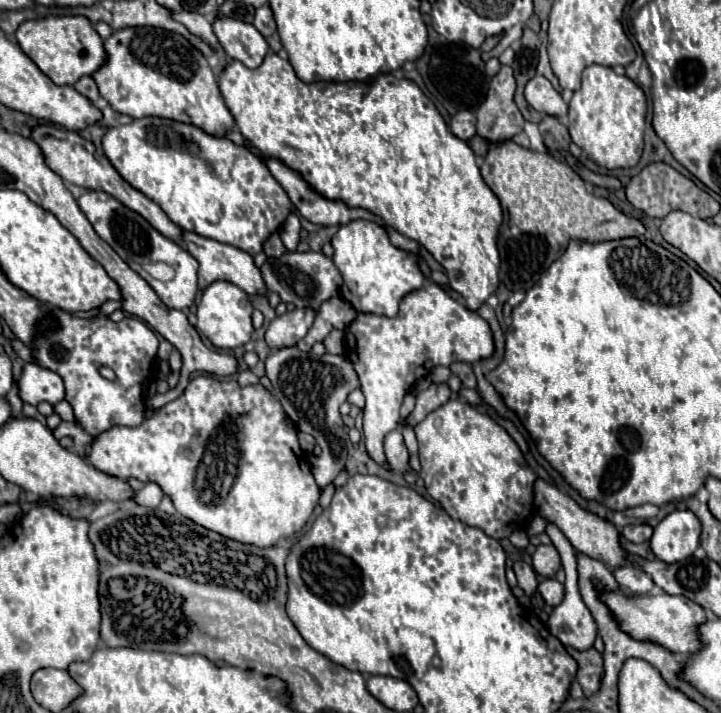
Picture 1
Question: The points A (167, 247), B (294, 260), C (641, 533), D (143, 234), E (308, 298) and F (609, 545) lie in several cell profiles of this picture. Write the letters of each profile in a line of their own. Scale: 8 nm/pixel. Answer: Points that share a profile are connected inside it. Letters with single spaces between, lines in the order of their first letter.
A D
B E
C
F

